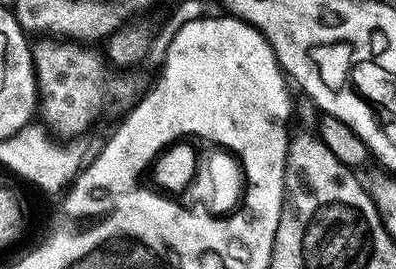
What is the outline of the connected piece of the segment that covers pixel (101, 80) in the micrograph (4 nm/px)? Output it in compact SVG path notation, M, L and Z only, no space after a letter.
M55 36L44 37L33 46L38 81L37 114L43 117L42 125L52 135L60 134L58 137L63 140L75 140L80 137L78 134L85 133L98 120L103 105L107 98L114 96L115 90L123 102L130 103L136 97L135 86L129 79L119 78L115 86L111 83L108 59L91 46L94 45L79 40L60 40Z

